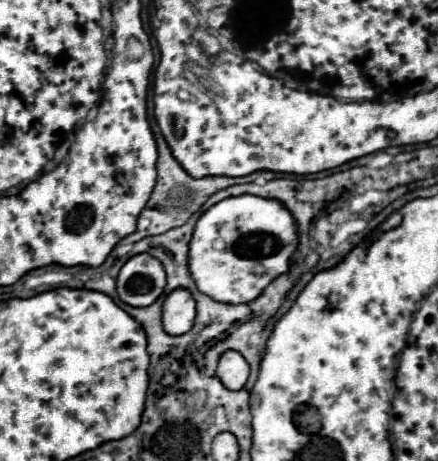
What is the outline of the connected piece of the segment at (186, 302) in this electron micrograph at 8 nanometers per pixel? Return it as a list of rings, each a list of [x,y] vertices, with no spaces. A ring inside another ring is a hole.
[[[187,288],[173,290],[163,302],[163,326],[167,334],[179,336],[193,328],[195,322],[195,300]]]

